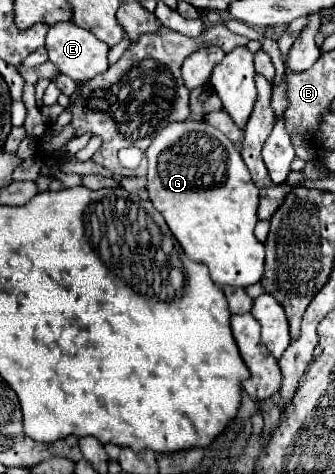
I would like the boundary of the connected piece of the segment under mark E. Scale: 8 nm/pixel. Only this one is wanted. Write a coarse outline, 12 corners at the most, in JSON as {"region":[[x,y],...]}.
{"region":[[56,23],[50,61],[76,83],[106,73],[110,47],[92,31]]}

